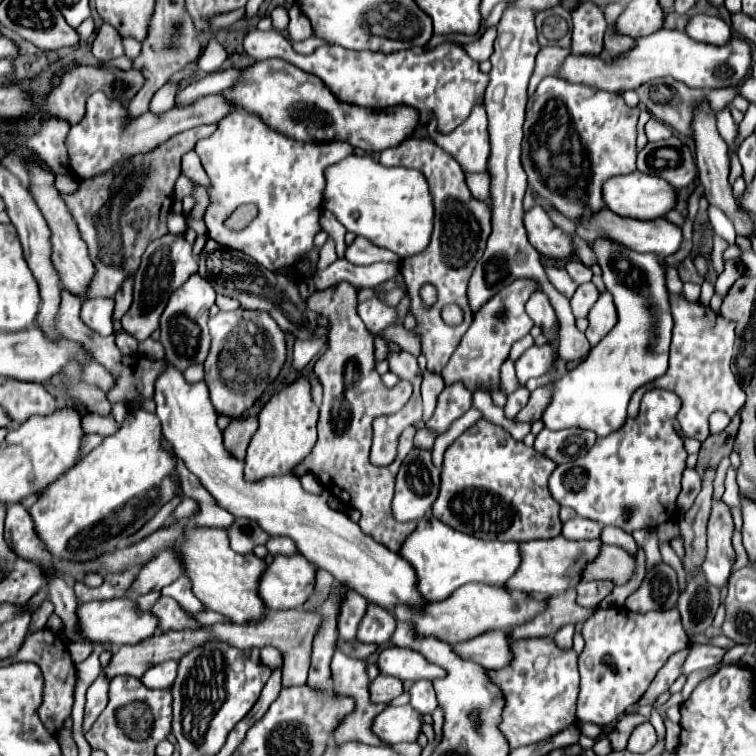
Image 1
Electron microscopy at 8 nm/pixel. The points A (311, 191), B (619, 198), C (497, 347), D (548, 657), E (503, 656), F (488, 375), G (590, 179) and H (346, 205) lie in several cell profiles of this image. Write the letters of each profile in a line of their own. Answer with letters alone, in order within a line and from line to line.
A
B
C F
D
E
G
H

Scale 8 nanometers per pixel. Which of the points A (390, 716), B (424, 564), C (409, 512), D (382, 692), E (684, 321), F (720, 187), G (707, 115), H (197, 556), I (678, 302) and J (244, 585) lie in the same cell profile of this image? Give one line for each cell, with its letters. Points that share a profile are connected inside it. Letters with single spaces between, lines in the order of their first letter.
A
B
C
D
E I
F G
H J

